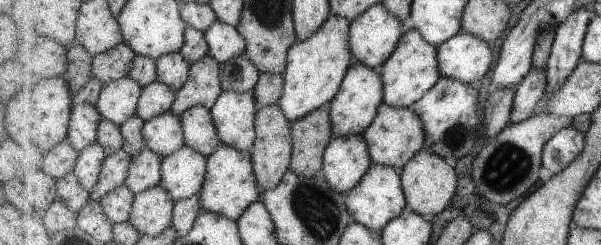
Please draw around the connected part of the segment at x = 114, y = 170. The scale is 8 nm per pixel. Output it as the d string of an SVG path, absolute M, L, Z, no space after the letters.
M124 149L108 155L104 161L100 182L97 187L90 193L92 199L100 201L111 190L125 184L129 177L129 170L132 156Z

